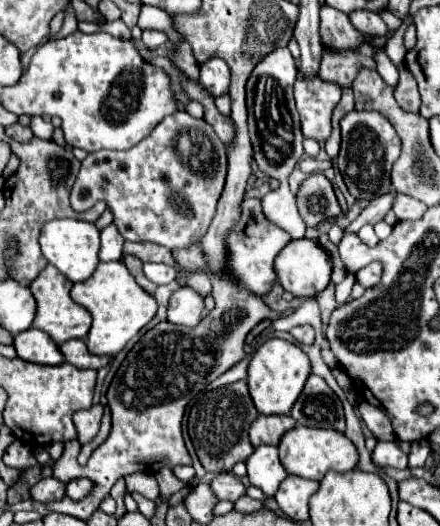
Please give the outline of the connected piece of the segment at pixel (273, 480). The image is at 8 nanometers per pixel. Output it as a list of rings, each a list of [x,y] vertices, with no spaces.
[[[260,446],[254,450],[254,454],[246,460],[248,466],[248,478],[250,484],[260,488],[266,498],[274,498],[280,482],[288,476],[284,466],[278,460],[278,448],[276,446]]]

